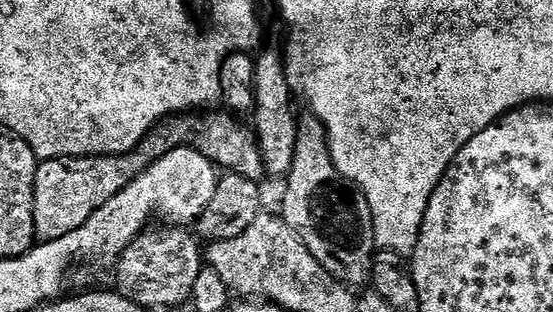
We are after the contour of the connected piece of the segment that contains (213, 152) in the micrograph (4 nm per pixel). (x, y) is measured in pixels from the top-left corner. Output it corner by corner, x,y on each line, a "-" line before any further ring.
187,112
181,116
164,118
147,131
134,150
126,154
105,154
91,158
47,158
39,161
34,181
35,239
39,243
51,242
60,240
60,236
68,236
68,232
76,232
76,228
80,228
80,224
84,224
84,220
88,220
92,212
104,208
104,204
108,204
112,196
128,188
128,184
137,182
153,162
160,160
160,156
181,146
190,146
200,151
223,171
258,182
263,177
264,167
257,141
252,137
251,131
237,126
229,113
210,113
214,112

